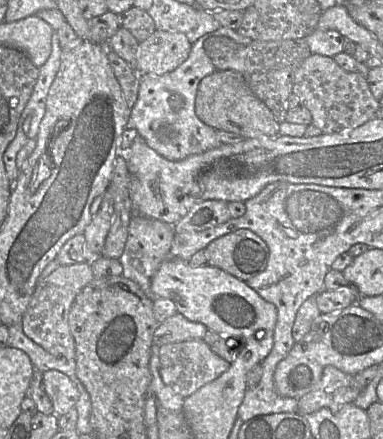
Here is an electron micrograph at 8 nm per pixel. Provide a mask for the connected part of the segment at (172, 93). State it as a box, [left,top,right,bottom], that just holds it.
[126,27,253,161]

